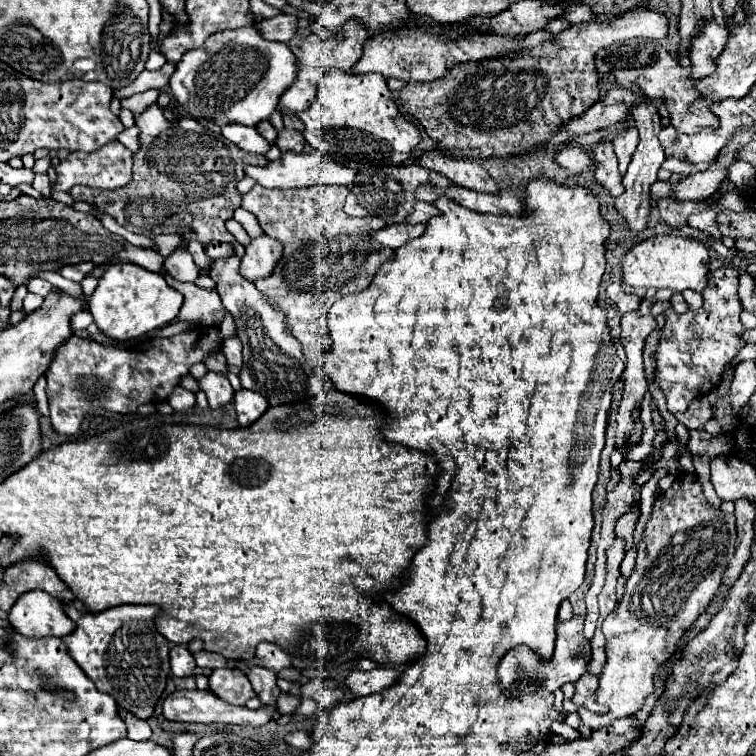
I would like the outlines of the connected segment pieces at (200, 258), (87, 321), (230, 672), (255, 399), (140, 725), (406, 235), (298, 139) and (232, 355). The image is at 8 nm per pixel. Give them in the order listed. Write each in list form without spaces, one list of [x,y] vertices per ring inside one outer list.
[[[198,241],[188,242],[187,249],[200,269],[210,269],[213,260],[207,257],[203,246]]]
[[[78,311],[74,317],[72,317],[72,329],[88,329],[92,325],[92,317],[88,311]]]
[[[214,669],[210,675],[210,691],[232,705],[246,705],[250,697],[256,697],[250,681],[240,669]]]
[[[240,389],[234,393],[234,407],[238,413],[238,423],[240,427],[252,425],[268,407],[268,401],[250,389]]]
[[[120,709],[120,717],[128,725],[128,737],[130,739],[134,739],[134,741],[146,741],[146,739],[152,737],[152,729],[150,729],[150,725],[148,725],[146,719],[134,717],[134,713],[130,713],[126,709]]]
[[[424,223],[422,225],[390,225],[390,227],[384,227],[380,231],[374,231],[370,237],[374,241],[378,241],[382,247],[398,249],[406,241],[420,237],[422,233],[424,233]]]
[[[284,127],[284,129],[278,133],[278,139],[276,139],[274,143],[280,147],[280,151],[292,149],[292,151],[296,151],[296,153],[302,153],[302,149],[304,149],[304,145],[306,145],[304,137],[302,137],[298,131],[288,129],[288,127]]]
[[[232,335],[232,337],[224,339],[222,353],[224,353],[230,367],[240,367],[242,365],[242,345],[238,341],[238,335]]]

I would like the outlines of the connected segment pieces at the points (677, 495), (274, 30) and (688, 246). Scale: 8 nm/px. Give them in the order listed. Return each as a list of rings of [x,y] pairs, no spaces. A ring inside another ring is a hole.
[[[696,473],[678,475],[674,485],[656,497],[654,511],[646,523],[642,541],[638,543],[636,567],[626,581],[624,597],[616,611],[612,611],[602,623],[602,631],[606,635],[606,665],[600,673],[596,703],[608,707],[608,713],[600,715],[588,711],[586,707],[578,707],[582,725],[598,729],[610,725],[616,717],[634,715],[638,709],[642,709],[646,697],[654,693],[654,673],[676,653],[680,637],[692,627],[702,609],[706,609],[706,605],[714,599],[726,567],[730,565],[730,557],[736,553],[736,541],[738,535],[734,515],[726,515],[706,501]]]
[[[280,13],[272,19],[262,19],[260,27],[262,27],[262,33],[266,39],[276,39],[276,41],[288,43],[296,35],[296,23],[298,23],[296,15]]]
[[[654,235],[636,243],[628,249],[620,259],[620,279],[628,287],[668,287],[674,293],[682,293],[684,289],[702,291],[706,287],[706,271],[708,271],[708,247],[702,241],[680,237],[680,235]]]

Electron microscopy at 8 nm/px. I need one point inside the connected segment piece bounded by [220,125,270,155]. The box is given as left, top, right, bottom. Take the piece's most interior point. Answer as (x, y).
(246, 138)

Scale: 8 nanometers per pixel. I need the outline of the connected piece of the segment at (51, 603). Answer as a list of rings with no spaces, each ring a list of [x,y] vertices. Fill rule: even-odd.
[[[40,589],[18,597],[14,609],[10,609],[8,621],[26,637],[64,637],[76,627],[62,611],[60,601],[54,601],[50,593],[42,593]]]

